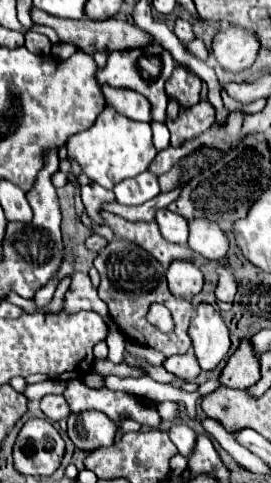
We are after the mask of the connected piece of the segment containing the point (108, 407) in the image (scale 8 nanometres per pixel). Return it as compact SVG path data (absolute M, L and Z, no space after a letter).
M67 380L67 388L63 392L65 400L71 406L71 412L83 412L83 410L99 410L105 412L113 422L119 422L123 414L127 414L131 420L139 422L141 426L159 428L161 418L155 408L143 406L143 402L137 396L115 392L115 390L93 390L83 386L81 380Z

